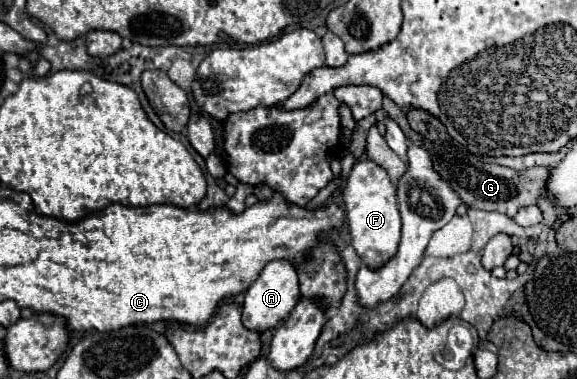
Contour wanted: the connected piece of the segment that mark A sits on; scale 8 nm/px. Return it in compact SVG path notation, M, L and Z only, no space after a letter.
M286 259L270 261L262 269L262 273L258 275L258 279L246 291L242 321L244 321L244 325L248 329L254 329L254 331L274 329L276 325L280 325L290 315L290 311L300 301L300 297L302 295L300 295L300 285L298 285L298 271L296 271L294 263L290 263Z

